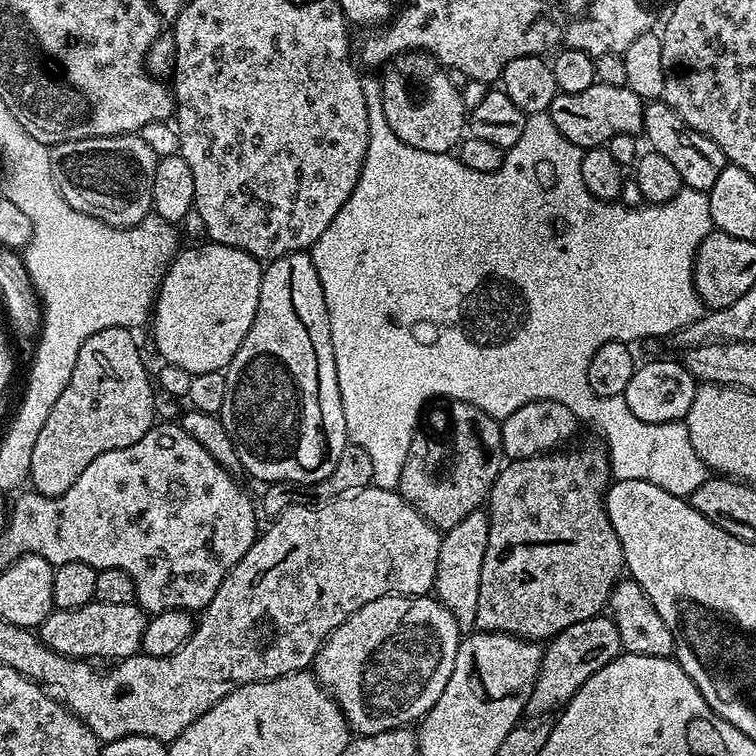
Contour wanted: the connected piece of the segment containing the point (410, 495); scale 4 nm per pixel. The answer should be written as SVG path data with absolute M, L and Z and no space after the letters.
M452 402L444 407L448 408L442 409L441 412L429 411L421 419L410 442L406 464L402 466L402 478L398 489L402 499L410 502L410 506L414 506L414 510L418 510L422 518L426 518L435 528L441 530L458 526L458 522L462 522L466 514L477 511L487 501L488 494L492 491L506 460L500 433L501 421L478 410L478 406Z

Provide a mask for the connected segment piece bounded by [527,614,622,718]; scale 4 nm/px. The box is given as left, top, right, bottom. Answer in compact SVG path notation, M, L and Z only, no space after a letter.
M608 614L591 616L582 622L574 622L574 626L566 626L566 630L562 630L543 645L543 650L540 673L534 682L527 707L527 711L536 718L547 717L567 704L586 682L586 678L602 670L602 666L609 664L622 652L618 626Z

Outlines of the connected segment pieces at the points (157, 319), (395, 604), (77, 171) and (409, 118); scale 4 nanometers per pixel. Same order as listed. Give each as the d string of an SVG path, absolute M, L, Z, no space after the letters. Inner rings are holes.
M211 242L203 243L198 245L197 248L188 248L185 252L184 249L177 251L176 257L168 265L164 279L160 282L154 299L154 313L150 318L152 340L156 343L157 354L161 356L159 359L166 364L182 366L182 370L192 373L193 376L206 374L207 372L224 372L229 362L234 358L234 354L238 354L238 346L242 346L246 334L250 334L250 326L254 322L254 314L258 310L258 294L260 293L262 278L264 277L261 261L254 259L250 254L246 254L234 246L222 246L221 244L213 244Z
M435 595L383 596L374 602L366 602L342 626L338 626L326 638L318 650L310 668L316 681L342 710L349 729L356 736L382 734L382 730L394 730L417 723L442 698L446 682L450 682L450 670L454 670L454 658L462 639L460 623L442 606Z
M140 134L95 136L54 144L48 150L48 168L54 182L82 214L90 214L115 228L129 228L141 224L152 212L152 179L158 159Z
M419 50L415 52L403 52L400 56L395 56L393 60L389 60L387 64L383 65L382 72L384 76L379 77L380 82L380 97L382 98L382 110L386 110L386 122L390 122L390 130L394 130L394 134L398 134L398 138L402 142L406 142L410 146L414 146L418 150L426 150L427 152L446 152L451 153L453 149L460 144L462 137L466 132L466 109L462 98L460 97L460 88L451 80L453 77L442 67L439 60L428 55L427 52Z

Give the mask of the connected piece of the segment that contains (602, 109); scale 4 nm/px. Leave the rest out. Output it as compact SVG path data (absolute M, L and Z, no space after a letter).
M594 83L586 90L578 90L578 94L560 92L554 102L550 102L548 116L582 150L607 145L614 134L630 134L639 137L644 130L645 101L634 94L634 90L624 86L606 86Z

